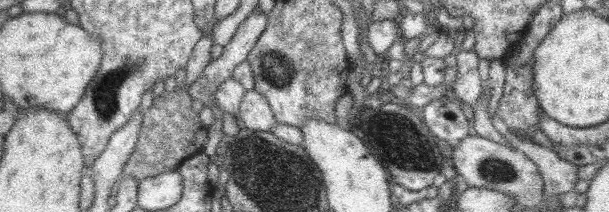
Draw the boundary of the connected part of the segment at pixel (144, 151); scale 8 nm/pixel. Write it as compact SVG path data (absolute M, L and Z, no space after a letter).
M211 36L201 37L195 45L189 61L187 61L185 87L176 88L171 92L164 92L153 99L153 105L143 111L143 120L139 128L137 144L129 159L123 165L123 171L119 179L111 187L111 195L116 194L117 187L121 180L125 178L135 178L143 180L161 173L175 171L176 168L188 157L203 153L205 142L207 141L208 127L204 127L200 121L200 115L193 110L191 95L187 93L187 88L191 82L195 82L203 69L210 63L208 59L208 45Z

